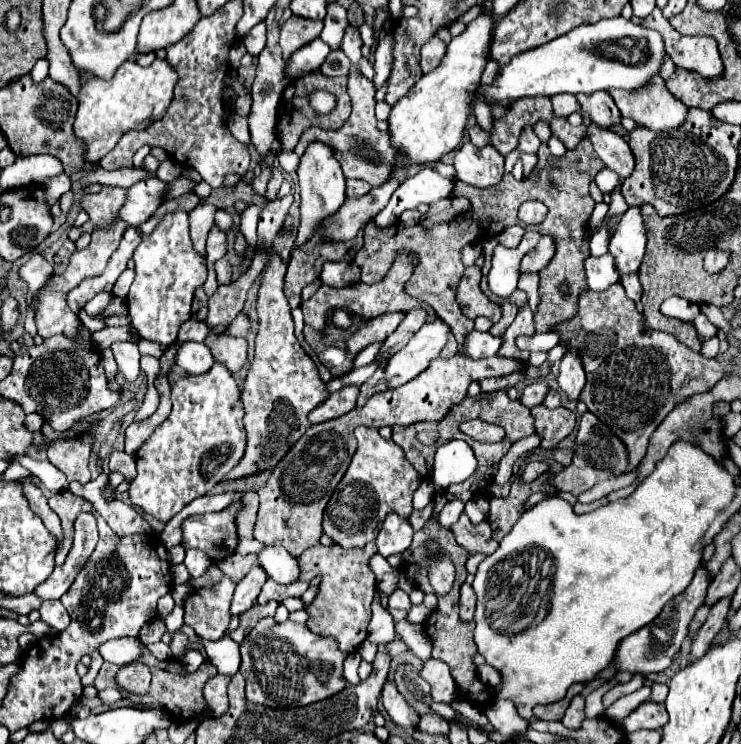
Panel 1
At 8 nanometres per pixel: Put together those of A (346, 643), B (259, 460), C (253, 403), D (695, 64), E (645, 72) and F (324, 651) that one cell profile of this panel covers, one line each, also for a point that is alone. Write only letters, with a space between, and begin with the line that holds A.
A
B C
D
E
F

